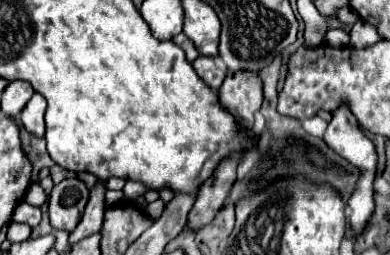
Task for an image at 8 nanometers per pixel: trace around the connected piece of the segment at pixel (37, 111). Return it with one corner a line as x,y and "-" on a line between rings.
34,93
32,99
26,103
24,111
20,113
22,125
32,133
42,137
44,135
44,111
46,111
46,101
42,99
40,93

